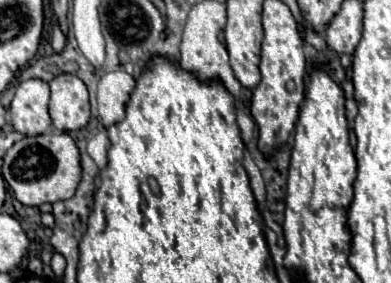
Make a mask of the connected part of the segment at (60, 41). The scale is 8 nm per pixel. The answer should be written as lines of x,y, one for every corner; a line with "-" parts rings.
56,21
51,33
51,45
53,48
53,52
58,54
62,52
65,43
66,37
63,34
62,30
60,29
58,22

